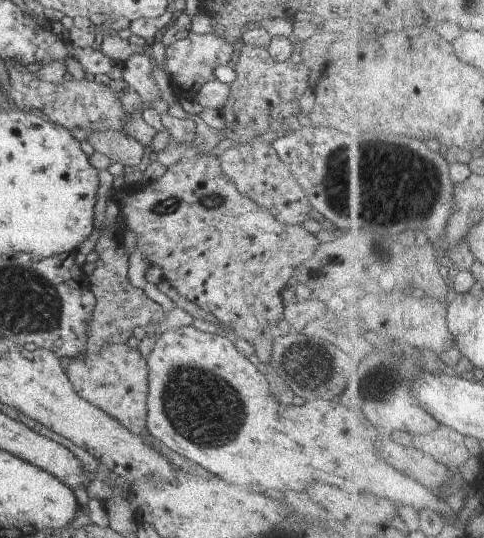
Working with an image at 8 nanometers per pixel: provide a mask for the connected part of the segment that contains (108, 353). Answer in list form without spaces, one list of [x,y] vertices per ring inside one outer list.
[[[127,343],[108,345],[96,351],[91,358],[84,355],[79,359],[66,362],[64,368],[74,390],[85,401],[117,419],[119,423],[127,427],[127,430],[143,435],[143,439],[147,439],[151,447],[161,451],[167,459],[169,458],[169,461],[176,464],[179,454],[156,440],[146,429],[149,369],[139,349],[133,349]]]

